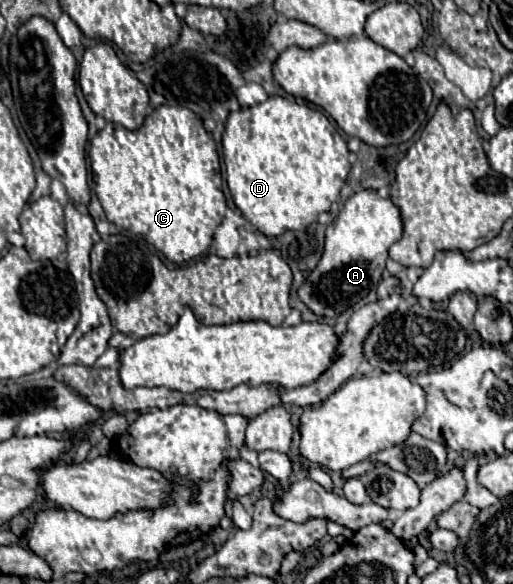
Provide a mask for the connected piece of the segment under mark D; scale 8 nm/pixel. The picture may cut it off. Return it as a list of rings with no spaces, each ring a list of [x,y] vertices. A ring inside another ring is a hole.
[[[274,95],[264,103],[230,113],[224,125],[222,155],[226,163],[228,189],[236,207],[242,211],[244,219],[266,237],[280,235],[288,229],[304,231],[312,225],[320,213],[330,211],[330,205],[338,199],[350,173],[350,151],[336,125],[322,111],[307,104],[298,105],[291,96]]]

